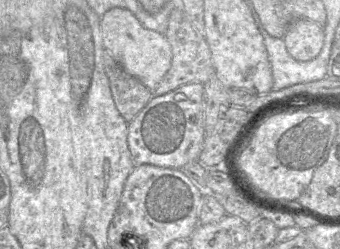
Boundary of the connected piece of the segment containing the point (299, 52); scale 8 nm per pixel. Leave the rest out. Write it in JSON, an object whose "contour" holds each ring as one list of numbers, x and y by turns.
{"contour":[[298,19,290,23,283,37,287,52,297,61,316,58,324,44,324,28,319,24]]}

